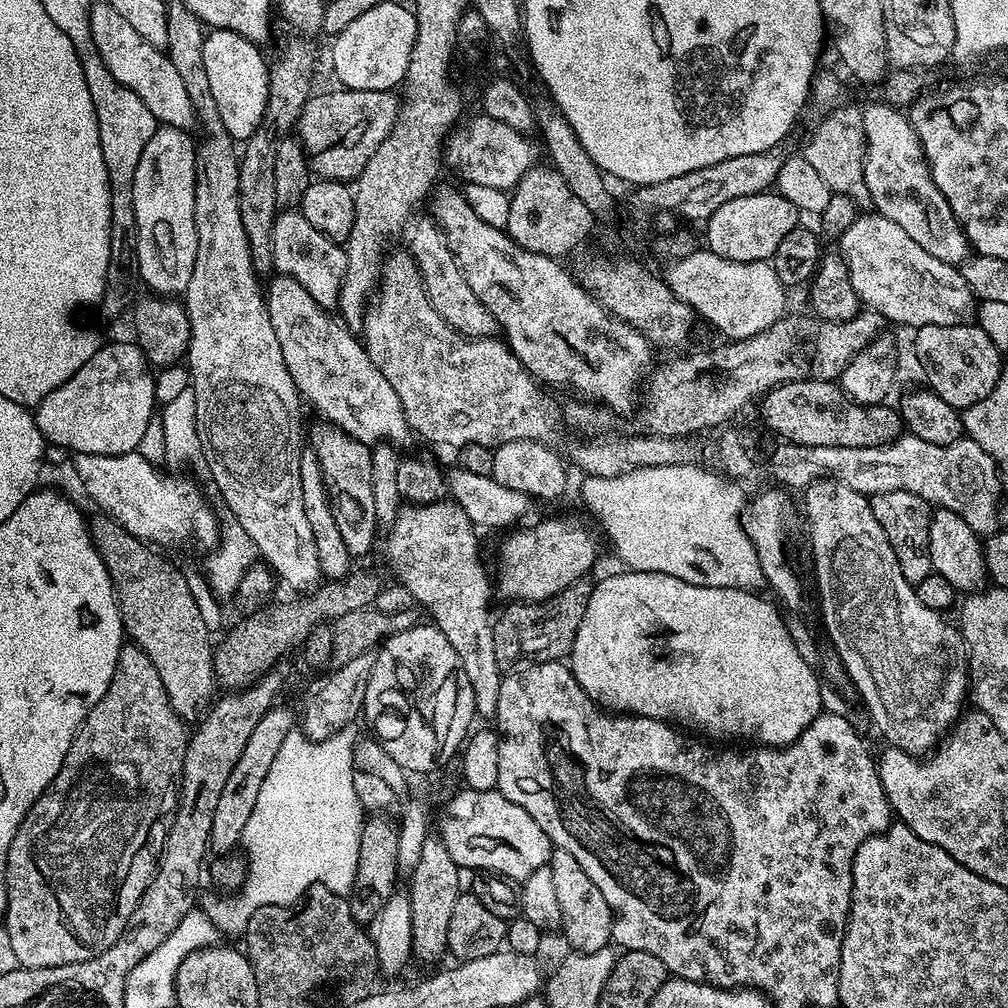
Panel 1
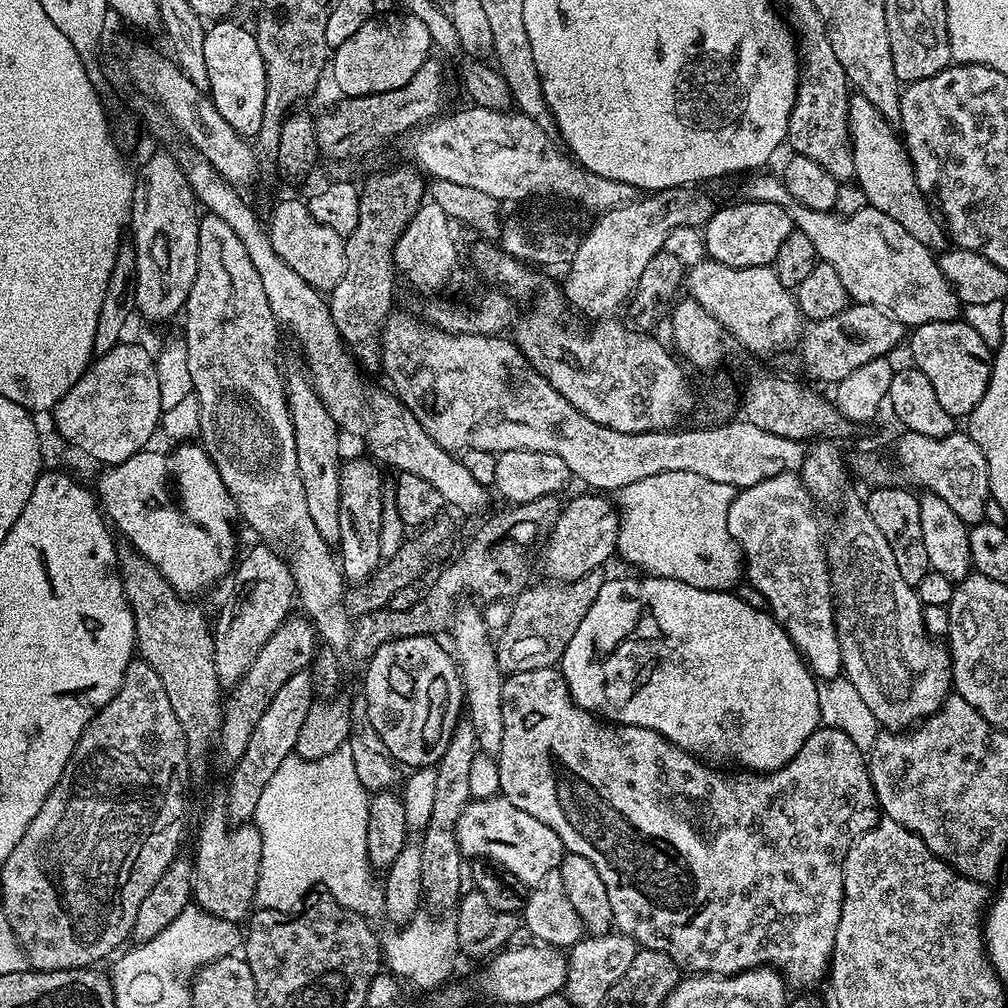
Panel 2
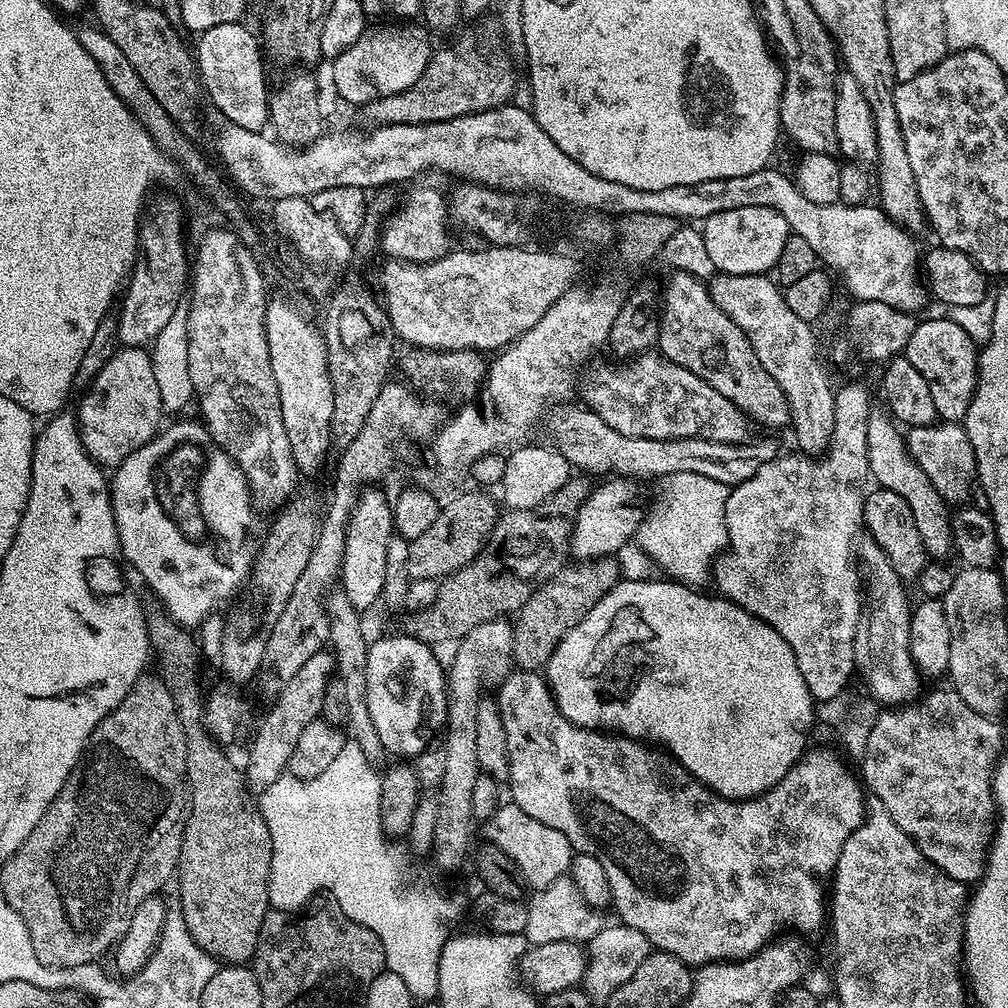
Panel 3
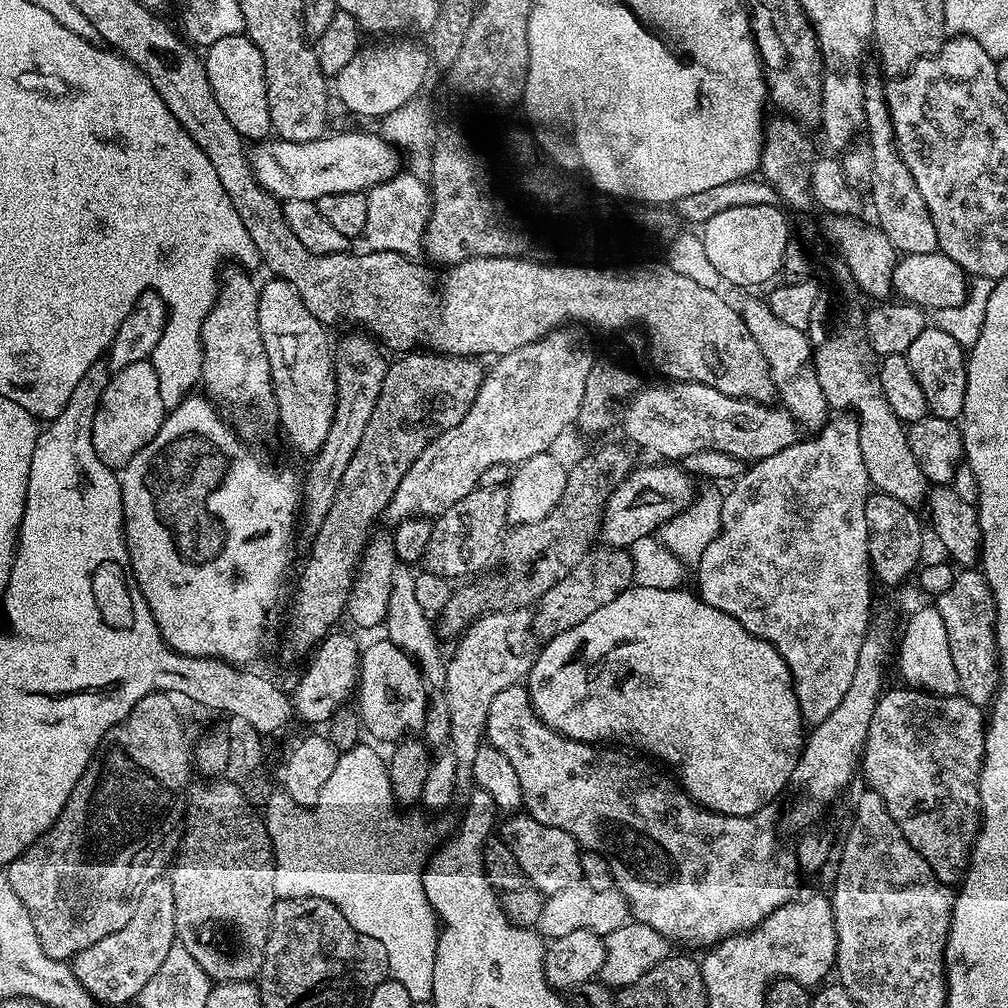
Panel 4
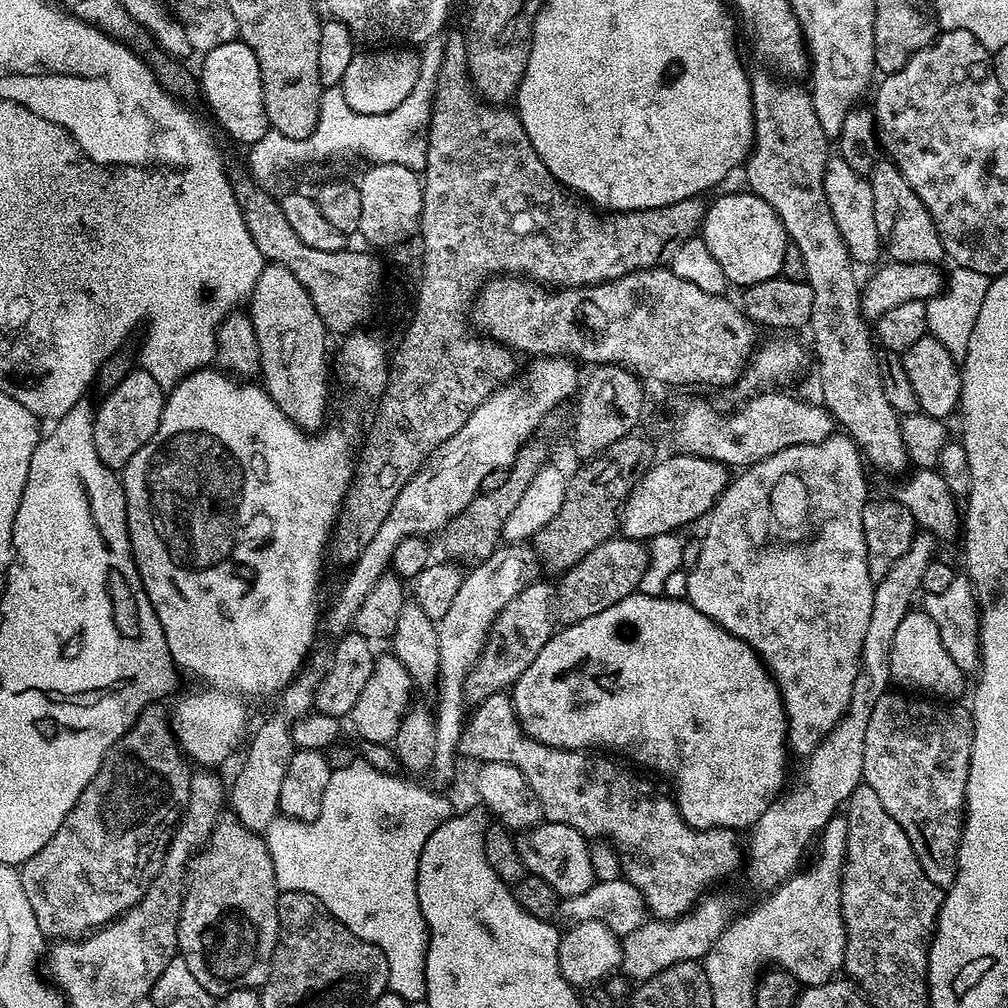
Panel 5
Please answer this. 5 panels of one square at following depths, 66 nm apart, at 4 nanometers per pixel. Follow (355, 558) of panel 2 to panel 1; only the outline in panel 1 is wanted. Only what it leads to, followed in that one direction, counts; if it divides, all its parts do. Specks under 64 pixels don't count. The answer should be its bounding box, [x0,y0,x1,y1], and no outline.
[310,423,378,558]

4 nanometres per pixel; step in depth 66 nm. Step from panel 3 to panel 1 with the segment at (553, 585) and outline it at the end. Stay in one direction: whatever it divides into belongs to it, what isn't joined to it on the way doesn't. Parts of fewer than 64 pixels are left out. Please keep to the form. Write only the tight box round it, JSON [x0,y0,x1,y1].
[492,579,592,666]

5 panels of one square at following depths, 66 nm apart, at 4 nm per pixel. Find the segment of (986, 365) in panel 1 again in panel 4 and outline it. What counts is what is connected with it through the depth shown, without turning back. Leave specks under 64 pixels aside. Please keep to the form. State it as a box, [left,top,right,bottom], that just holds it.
[906,326,970,421]

